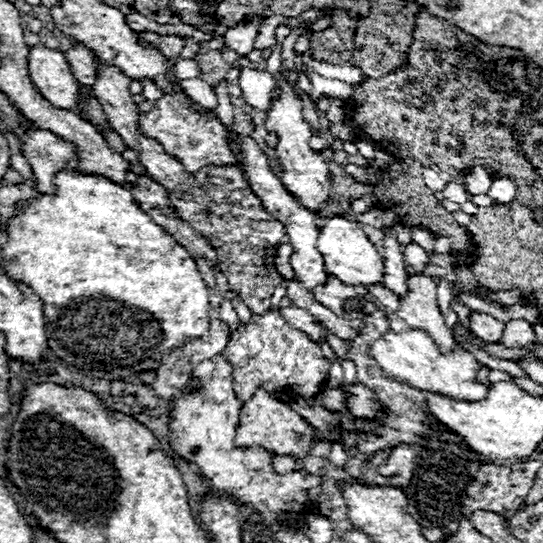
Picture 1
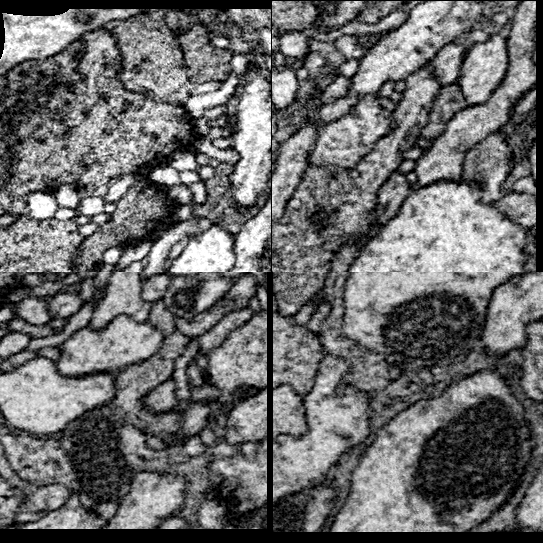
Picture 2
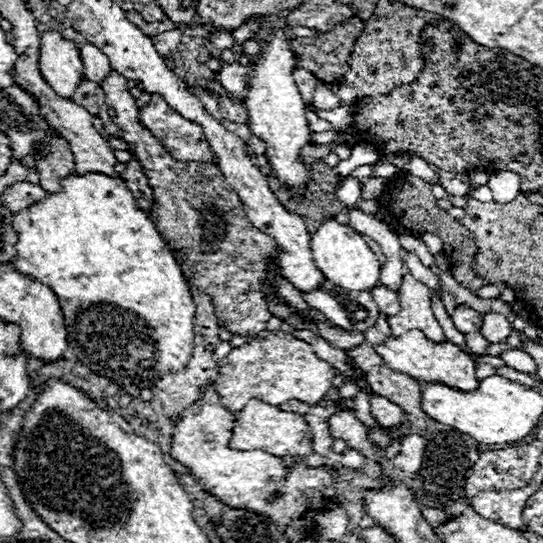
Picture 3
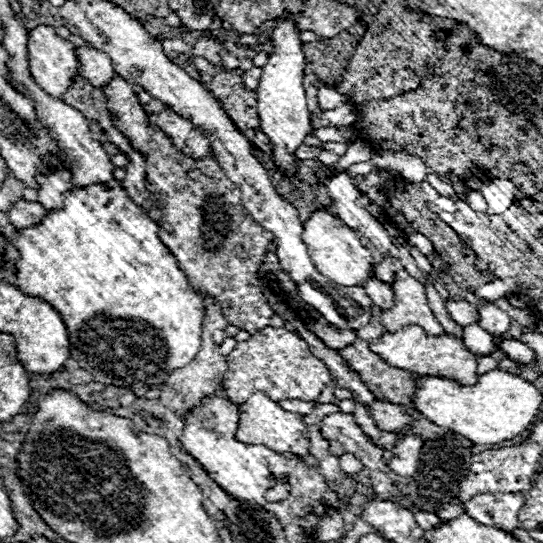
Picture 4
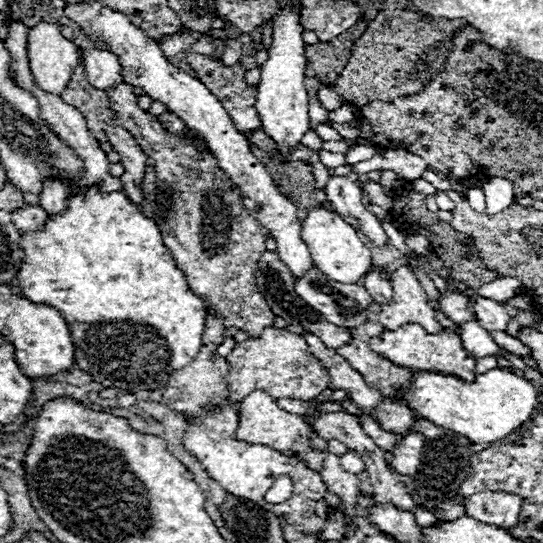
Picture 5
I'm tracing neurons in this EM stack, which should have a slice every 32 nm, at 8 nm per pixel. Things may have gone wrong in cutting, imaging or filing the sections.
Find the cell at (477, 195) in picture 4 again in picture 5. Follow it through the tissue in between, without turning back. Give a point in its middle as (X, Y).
(476, 196)

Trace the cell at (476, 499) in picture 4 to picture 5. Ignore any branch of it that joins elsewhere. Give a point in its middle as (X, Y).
(501, 509)

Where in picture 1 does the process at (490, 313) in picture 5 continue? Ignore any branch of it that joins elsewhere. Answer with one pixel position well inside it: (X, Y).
(516, 334)

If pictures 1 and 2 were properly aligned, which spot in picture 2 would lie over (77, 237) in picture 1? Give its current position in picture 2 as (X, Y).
(459, 244)

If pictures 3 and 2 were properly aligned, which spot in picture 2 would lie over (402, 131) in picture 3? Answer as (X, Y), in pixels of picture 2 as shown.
(142, 141)

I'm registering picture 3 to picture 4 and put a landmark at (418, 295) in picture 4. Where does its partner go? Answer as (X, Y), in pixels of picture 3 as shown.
(421, 297)

